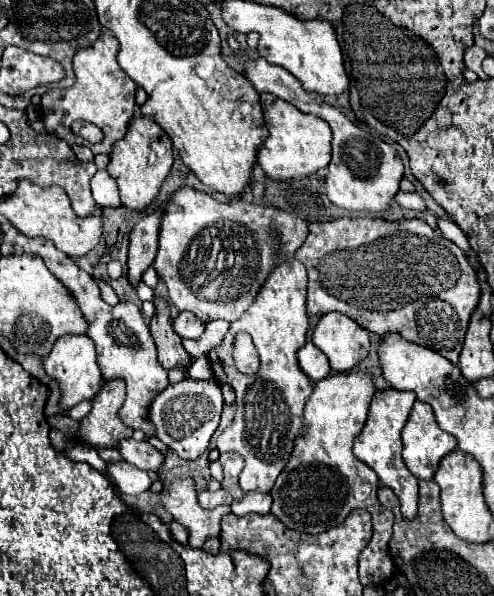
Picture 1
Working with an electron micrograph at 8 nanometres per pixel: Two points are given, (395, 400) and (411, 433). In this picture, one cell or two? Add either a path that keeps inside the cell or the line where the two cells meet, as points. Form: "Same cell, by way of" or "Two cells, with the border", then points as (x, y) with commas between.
Two cells, with the border (417, 401), (414, 402), (412, 411), (408, 416), (408, 421), (402, 428), (401, 441), (403, 442), (402, 458), (408, 470), (419, 481)

